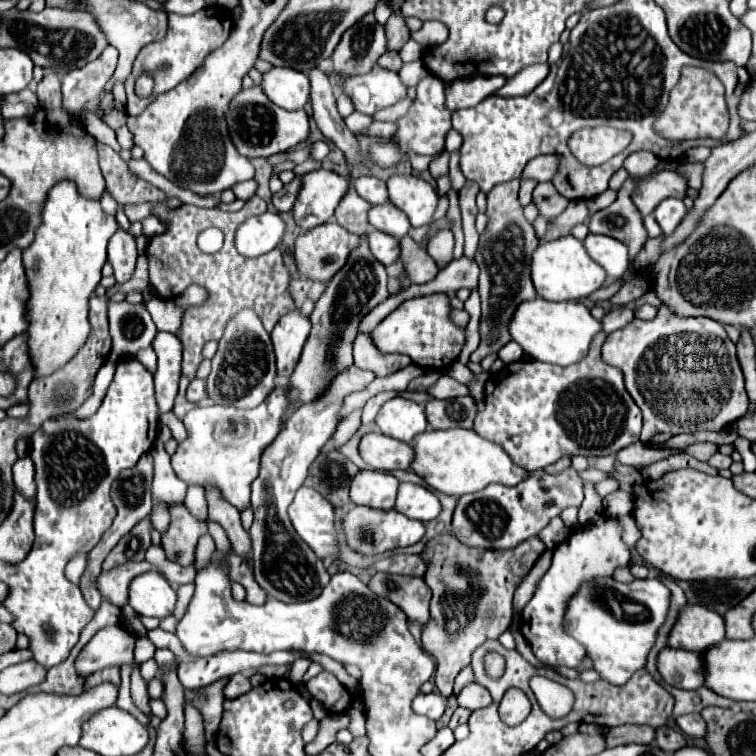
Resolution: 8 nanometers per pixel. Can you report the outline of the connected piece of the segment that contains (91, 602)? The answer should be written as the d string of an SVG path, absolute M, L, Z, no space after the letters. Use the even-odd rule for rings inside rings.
M143 455L135 467L121 471L119 477L113 483L111 497L113 497L113 503L117 507L115 523L111 525L107 535L103 535L103 539L89 551L89 555L87 555L87 569L85 569L83 577L81 577L81 593L83 593L85 601L87 601L87 605L93 607L93 609L97 609L99 603L101 603L101 595L99 595L99 591L95 591L95 579L99 577L103 559L109 555L109 551L117 545L117 541L123 535L127 535L143 517L147 517L151 513L151 507L153 507L153 503L151 503L151 481L153 481L153 457L151 455Z

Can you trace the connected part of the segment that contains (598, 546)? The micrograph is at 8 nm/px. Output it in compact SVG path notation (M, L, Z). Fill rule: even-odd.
M599 517L583 533L577 531L569 535L569 539L565 539L553 551L551 567L539 579L533 599L525 605L521 613L521 635L527 639L539 661L543 661L545 665L565 665L565 667L577 667L583 661L585 657L583 647L579 647L579 643L575 643L575 639L571 639L563 631L563 615L567 599L573 595L573 591L579 589L583 581L613 575L613 571L621 565L625 567L631 565L631 553L629 547L621 541L621 529L617 525L617 519L611 517Z

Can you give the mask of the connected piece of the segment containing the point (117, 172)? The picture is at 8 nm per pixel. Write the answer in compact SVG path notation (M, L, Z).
M95 143L95 149L99 153L99 167L107 183L107 193L119 203L145 203L145 201L165 201L167 195L153 187L151 183L135 177L129 173L127 163L107 145Z

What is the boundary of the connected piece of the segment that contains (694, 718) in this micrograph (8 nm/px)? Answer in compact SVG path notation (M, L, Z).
M699 713L695 715L681 715L677 719L677 725L681 727L681 731L689 737L695 737L695 739L703 739L707 735L707 725L703 721L703 717Z

